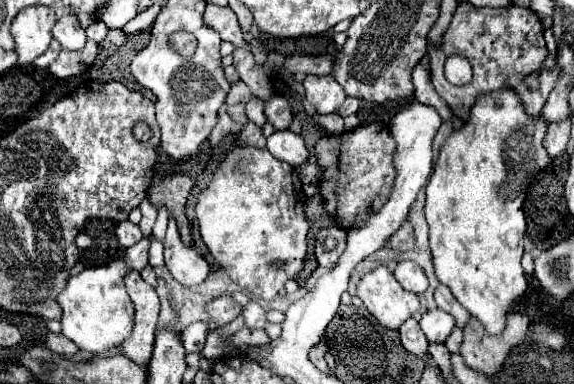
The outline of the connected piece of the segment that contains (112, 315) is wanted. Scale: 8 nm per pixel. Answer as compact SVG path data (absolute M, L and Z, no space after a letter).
M149 236L141 238L135 246L127 248L123 258L113 260L105 266L87 268L77 276L71 276L67 280L67 288L57 296L59 306L63 308L63 334L77 344L79 350L91 352L91 354L107 354L113 352L119 344L123 344L133 330L133 318L135 308L133 302L125 290L123 274L129 270L143 270L149 262Z

